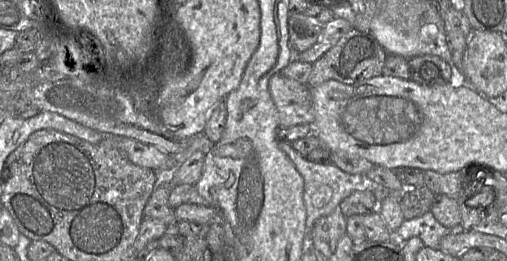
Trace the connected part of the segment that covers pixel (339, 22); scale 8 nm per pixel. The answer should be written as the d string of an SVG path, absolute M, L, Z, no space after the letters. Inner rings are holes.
M343 18L332 19L323 27L317 42L308 50L295 54L295 59L313 64L351 29L353 27L347 20Z

